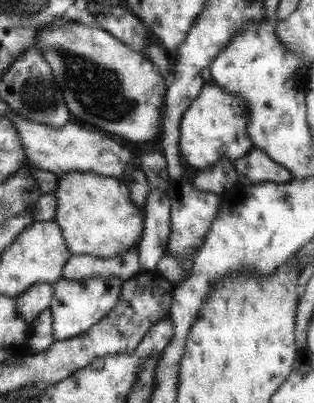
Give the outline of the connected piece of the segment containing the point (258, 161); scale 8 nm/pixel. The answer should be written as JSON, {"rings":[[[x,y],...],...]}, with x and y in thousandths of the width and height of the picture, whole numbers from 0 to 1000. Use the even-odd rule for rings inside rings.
{"rings":[[[806,365],[777,390],[745,397],[764,457],[809,459],[847,449],[917,454],[930,439],[917,419],[860,395],[841,375]]]}

